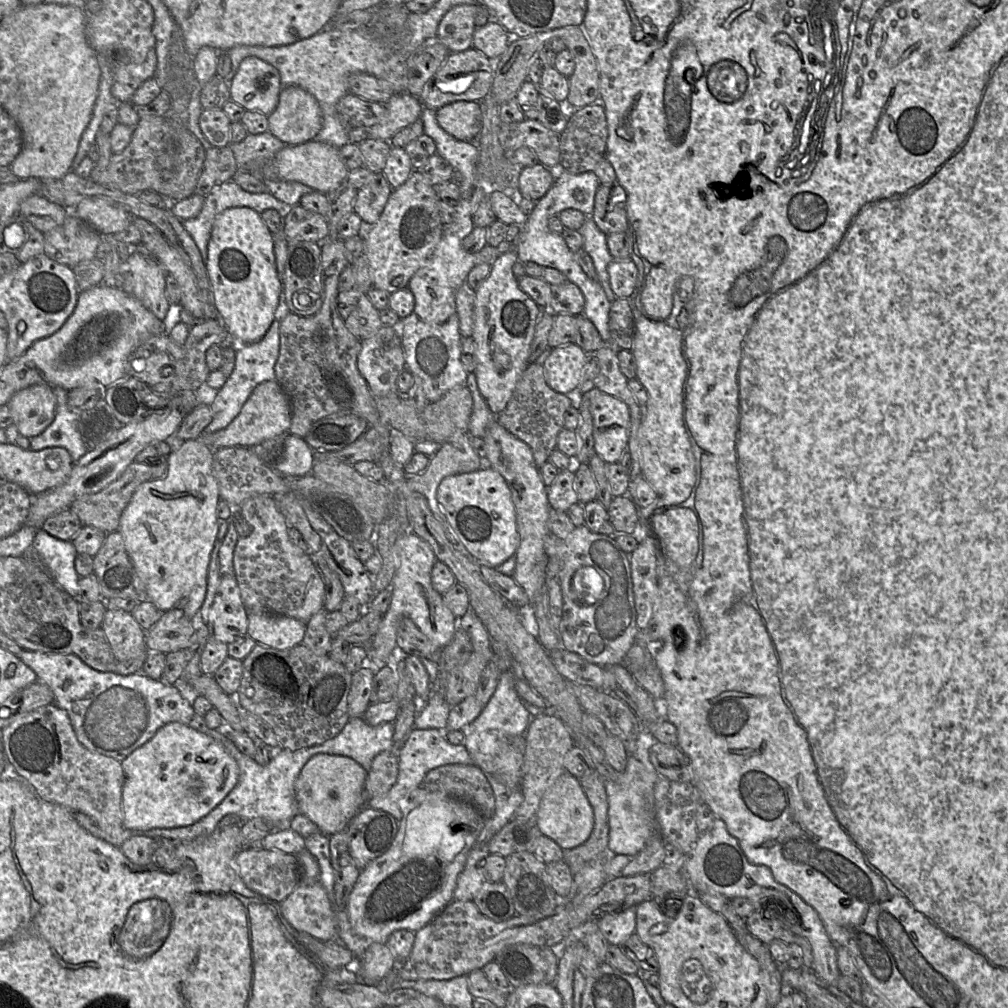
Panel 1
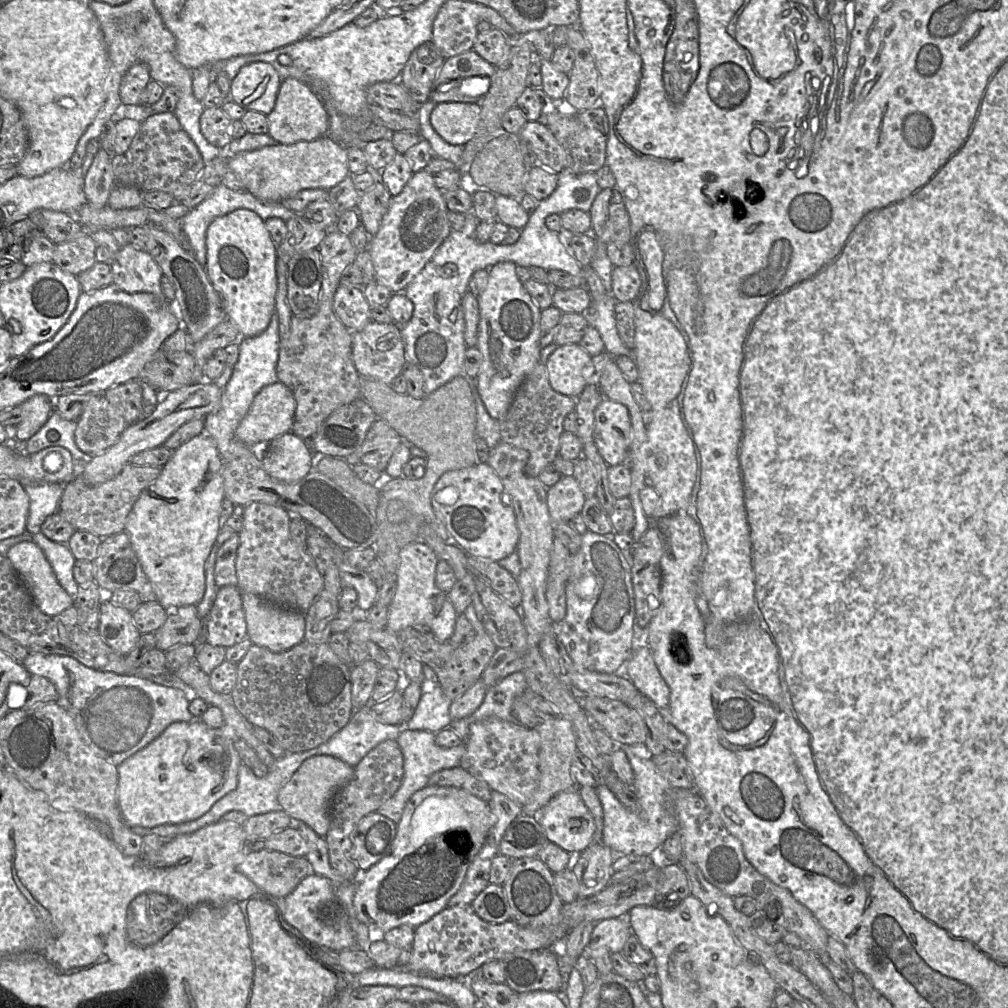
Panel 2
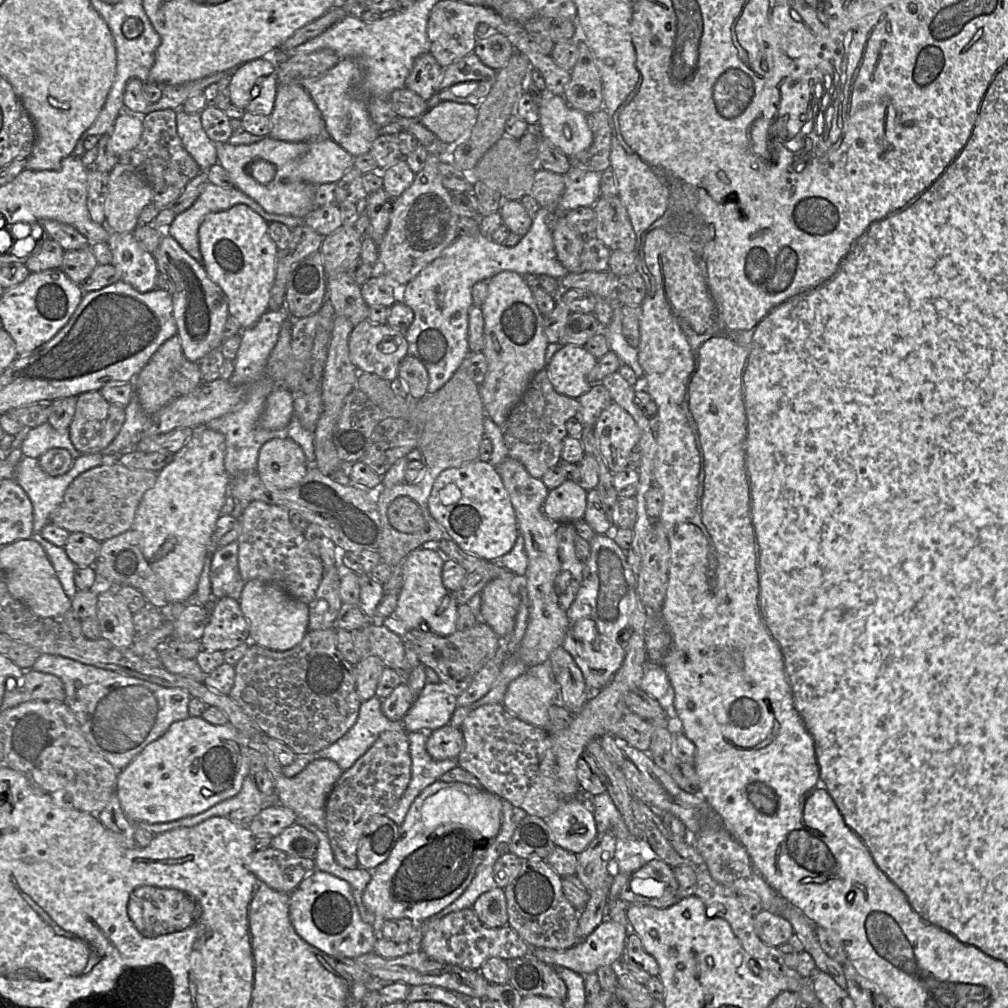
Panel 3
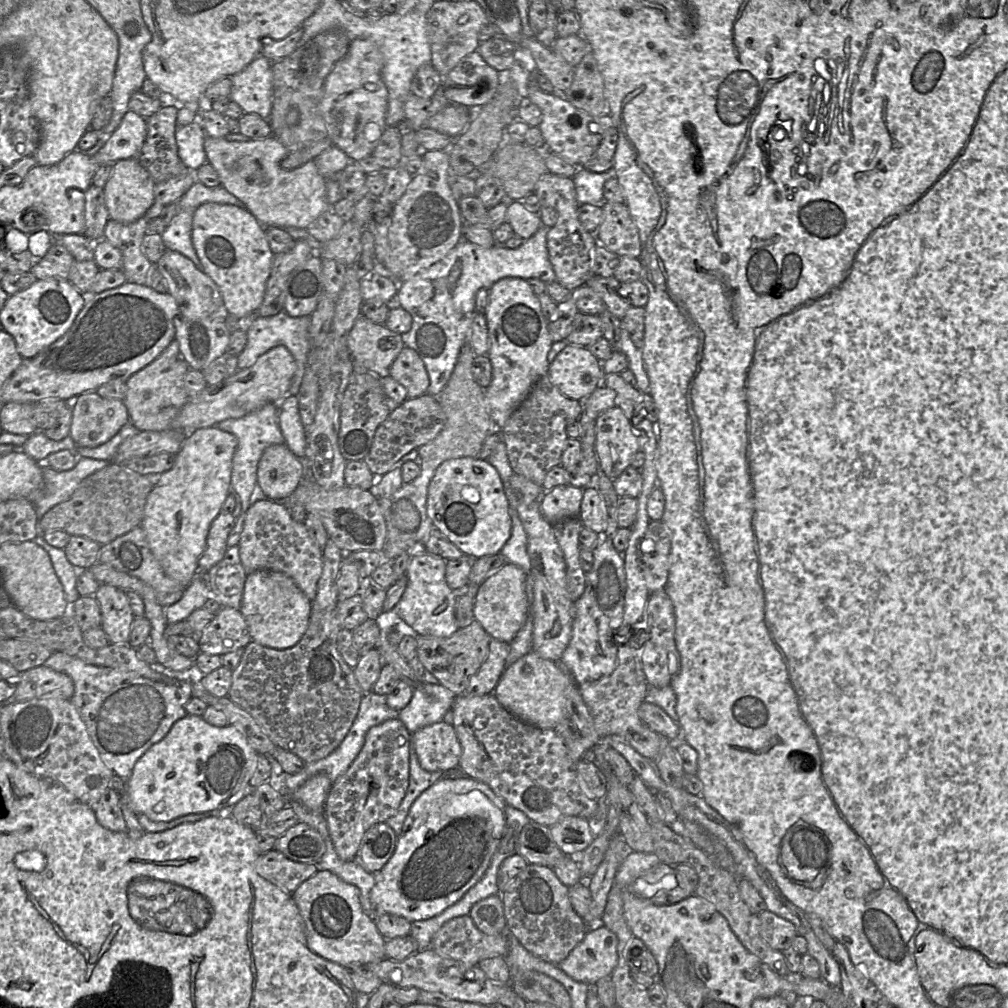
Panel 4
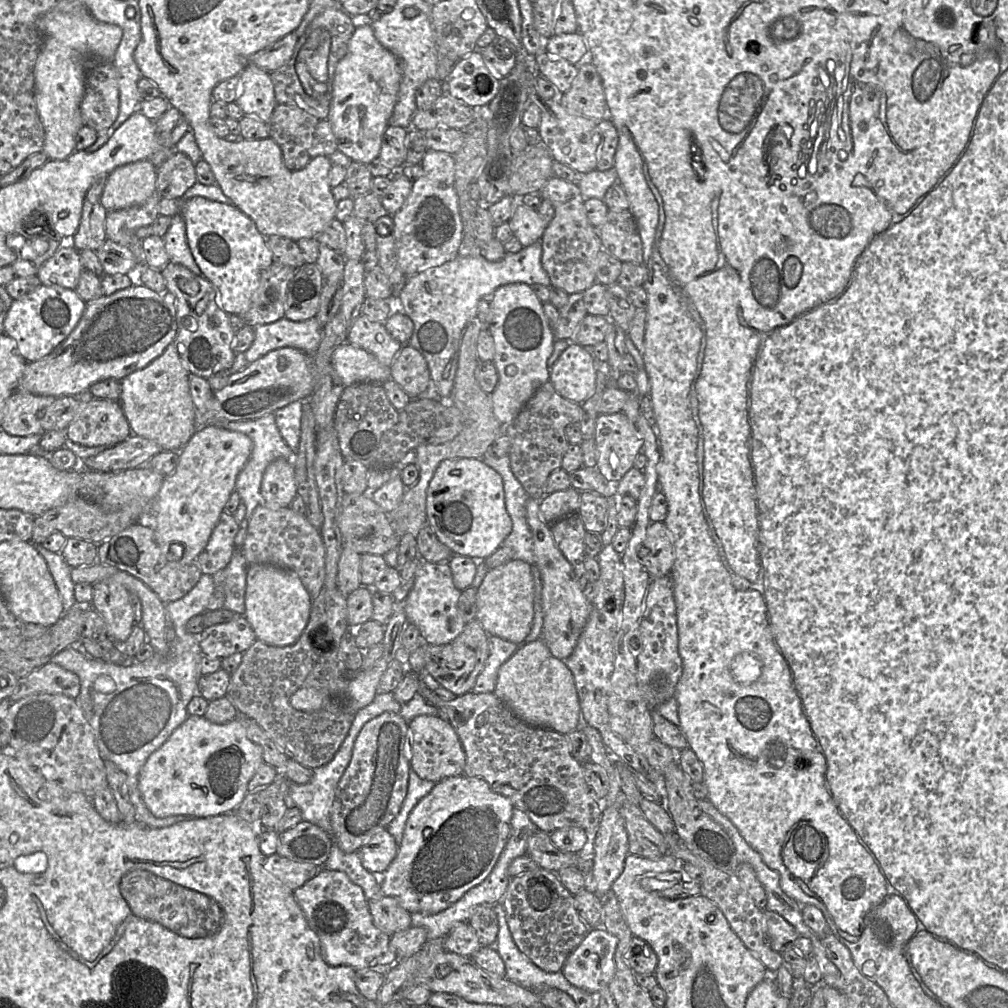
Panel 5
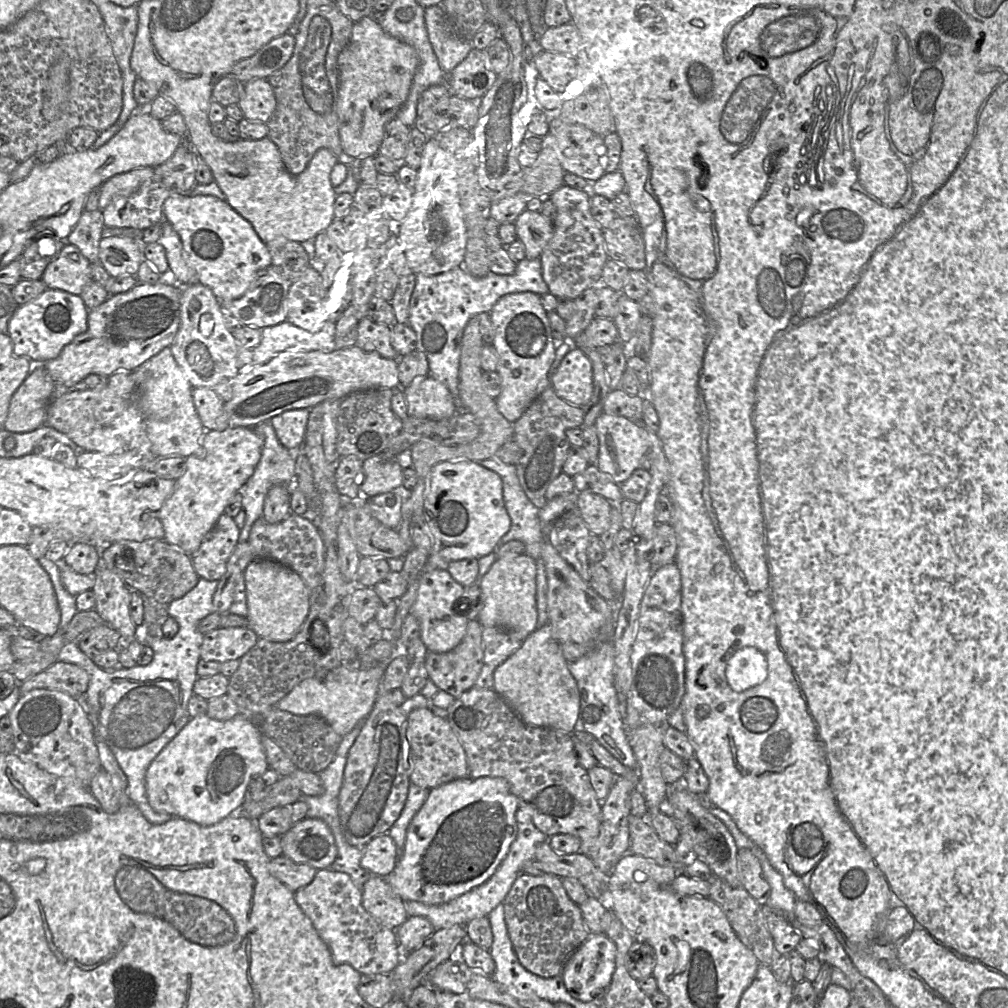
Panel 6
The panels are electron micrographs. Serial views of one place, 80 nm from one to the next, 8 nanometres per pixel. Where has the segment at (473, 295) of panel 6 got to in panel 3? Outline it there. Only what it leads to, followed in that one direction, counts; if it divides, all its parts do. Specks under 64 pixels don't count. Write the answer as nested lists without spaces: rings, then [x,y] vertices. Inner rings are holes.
[[[540,207],[533,216],[529,231],[520,242],[507,247],[496,244],[481,233],[472,236],[457,236],[441,254],[429,263],[412,280],[399,289],[399,299],[414,313],[413,322],[404,331],[408,354],[417,358],[425,367],[429,377],[427,394],[439,390],[462,365],[470,353],[468,345],[469,310],[472,307],[472,287],[478,281],[488,281],[501,271],[513,271],[548,275],[561,279],[568,271],[560,263],[554,248],[552,231],[545,223],[550,211]]]

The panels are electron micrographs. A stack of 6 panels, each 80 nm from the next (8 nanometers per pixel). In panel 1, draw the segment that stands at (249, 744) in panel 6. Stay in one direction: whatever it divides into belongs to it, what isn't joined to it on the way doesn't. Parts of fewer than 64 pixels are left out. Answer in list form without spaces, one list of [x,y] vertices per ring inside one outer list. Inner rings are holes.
[[[171,722],[161,727],[156,734],[144,745],[137,748],[121,762],[124,772],[122,791],[123,827],[131,830],[150,830],[154,828],[177,828],[189,826],[208,815],[236,786],[239,777],[239,768],[234,758],[216,740],[201,733],[189,725]]]

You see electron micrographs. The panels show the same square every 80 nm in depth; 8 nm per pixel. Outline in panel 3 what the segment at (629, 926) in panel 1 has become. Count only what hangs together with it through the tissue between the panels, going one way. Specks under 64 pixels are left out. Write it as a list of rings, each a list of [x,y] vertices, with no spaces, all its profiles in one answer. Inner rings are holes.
[[[604,919],[584,940],[580,940],[575,945],[564,950],[551,948],[533,948],[534,955],[541,960],[548,962],[552,966],[563,966],[585,975],[604,965],[612,965],[619,960],[623,954],[626,938],[632,933],[628,926],[624,926],[611,919]]]

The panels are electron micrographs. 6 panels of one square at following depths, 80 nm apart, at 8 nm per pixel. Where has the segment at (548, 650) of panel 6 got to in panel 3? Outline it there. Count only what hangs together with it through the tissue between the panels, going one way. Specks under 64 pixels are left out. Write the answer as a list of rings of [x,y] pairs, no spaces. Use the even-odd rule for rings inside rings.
[[[549,663],[528,667],[527,671],[509,685],[502,705],[521,721],[546,729],[549,708],[557,701],[559,687]]]

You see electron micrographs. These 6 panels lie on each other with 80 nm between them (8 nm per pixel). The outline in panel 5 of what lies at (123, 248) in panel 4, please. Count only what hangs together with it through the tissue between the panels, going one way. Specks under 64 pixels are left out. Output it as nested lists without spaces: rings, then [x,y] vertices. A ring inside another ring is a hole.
[[[155,193],[141,205],[107,213],[105,220],[107,239],[129,248],[139,263],[138,268],[143,265],[143,239],[137,237],[136,230],[142,226],[153,224],[160,215],[161,199],[160,195]]]

